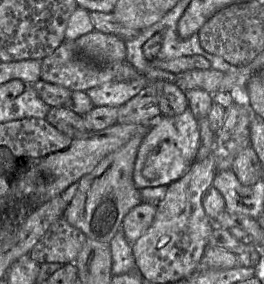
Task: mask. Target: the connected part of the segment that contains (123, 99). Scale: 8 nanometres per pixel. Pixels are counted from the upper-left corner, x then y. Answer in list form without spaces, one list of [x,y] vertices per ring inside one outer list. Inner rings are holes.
[[[142,75],[136,80],[124,82],[109,82],[85,91],[94,107],[120,107],[137,95],[150,82]]]

